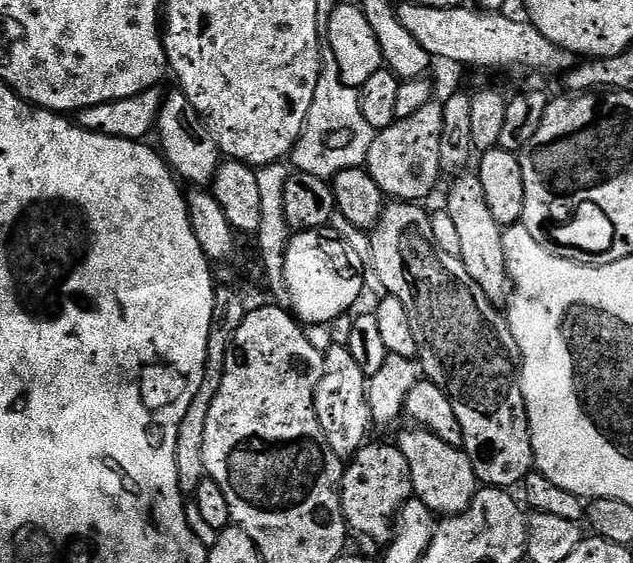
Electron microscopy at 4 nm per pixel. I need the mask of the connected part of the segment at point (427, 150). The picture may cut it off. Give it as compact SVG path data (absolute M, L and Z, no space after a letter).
M431 99L416 111L416 115L408 115L408 119L397 120L392 127L375 132L364 165L387 198L425 202L425 197L437 187L438 177L443 176L440 159L440 135L443 131L444 111L437 100Z

